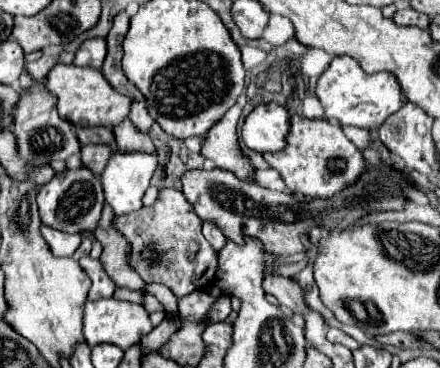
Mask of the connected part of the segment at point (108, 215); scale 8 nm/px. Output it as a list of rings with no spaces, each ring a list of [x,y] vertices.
[[[106,204],[104,210],[102,210],[102,218],[100,218],[100,224],[94,232],[94,236],[102,242],[104,246],[104,252],[100,256],[108,276],[116,282],[116,286],[120,288],[130,288],[130,290],[136,290],[142,294],[142,306],[146,312],[156,312],[156,310],[164,310],[162,304],[146,292],[146,286],[144,286],[144,280],[128,266],[128,252],[130,252],[130,246],[126,242],[126,238],[112,228],[112,218],[114,218],[114,212],[112,208]]]

